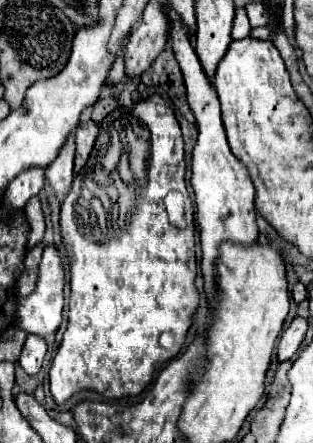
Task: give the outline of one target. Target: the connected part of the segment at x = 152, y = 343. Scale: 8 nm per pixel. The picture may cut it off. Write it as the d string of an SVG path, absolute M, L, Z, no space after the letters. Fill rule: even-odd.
M159 94L135 104L129 116L131 120L135 118L139 124L145 124L145 128L151 132L151 168L147 168L145 194L139 198L135 208L129 208L131 212L127 214L125 222L121 226L103 226L97 230L89 220L91 210L85 210L79 204L61 204L61 236L67 248L71 294L67 330L49 370L51 396L57 406L83 390L97 392L109 400L141 394L151 384L153 374L180 352L185 334L191 326L191 316L199 306L199 292L195 288L195 210L185 188L185 152L179 122L175 112ZM171 190L179 190L187 198L185 228L173 226L167 218L163 198Z

